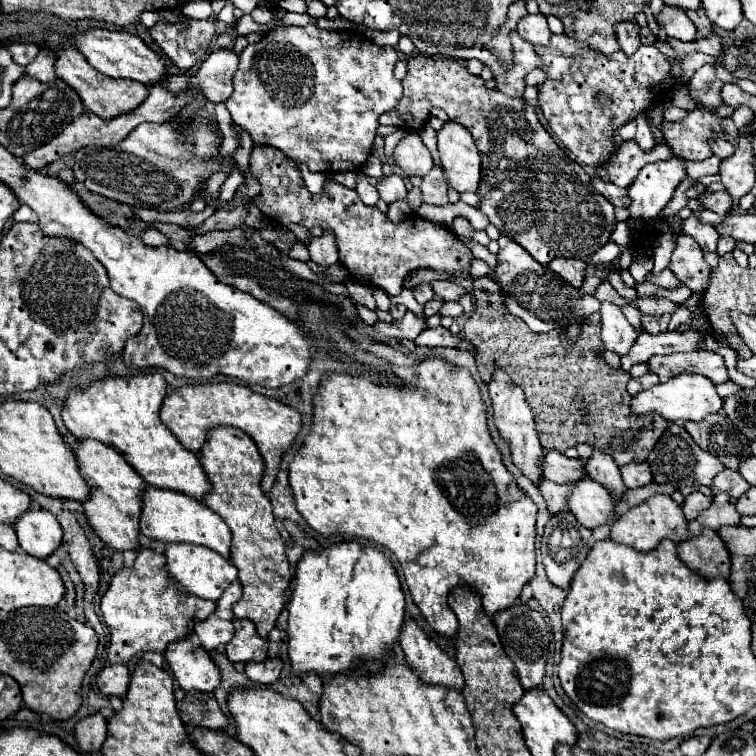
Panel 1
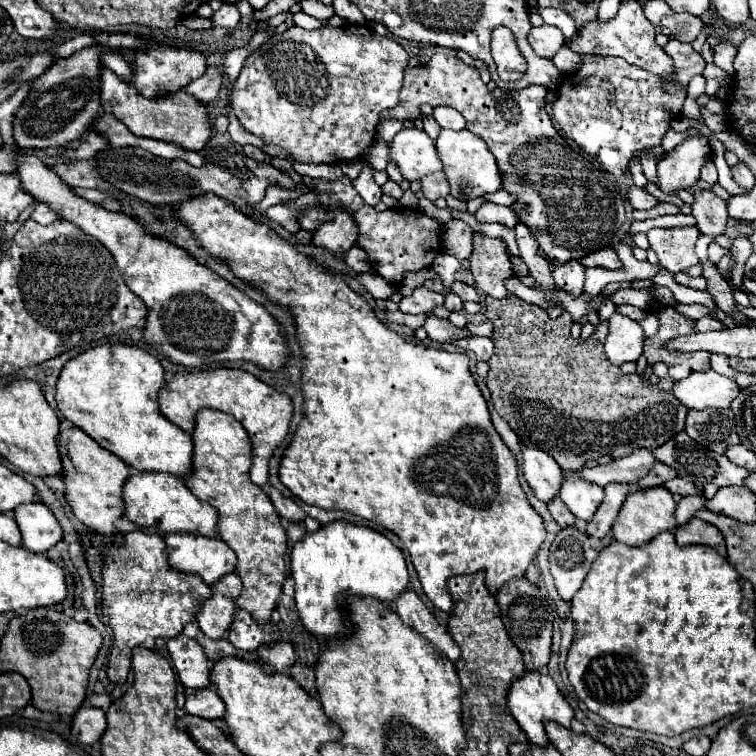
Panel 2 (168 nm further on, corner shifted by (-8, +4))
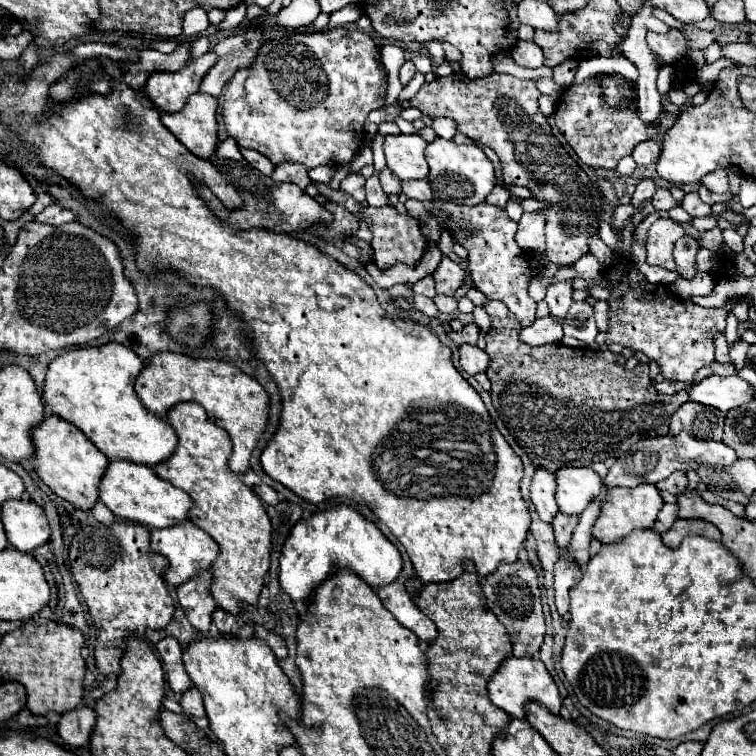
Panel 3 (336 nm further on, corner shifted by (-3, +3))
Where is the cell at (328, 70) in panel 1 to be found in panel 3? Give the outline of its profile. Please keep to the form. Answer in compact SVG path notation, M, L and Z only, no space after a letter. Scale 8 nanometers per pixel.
M336 27L324 33L310 33L310 35L286 35L286 37L278 37L272 39L268 43L262 45L256 61L248 67L248 69L240 69L232 81L224 87L224 95L222 95L222 119L226 125L226 131L232 139L236 139L236 143L240 147L246 149L254 149L258 153L262 153L264 157L268 157L274 165L280 163L302 163L306 165L306 169L314 169L318 165L348 165L356 151L362 147L366 133L364 133L364 121L368 117L370 111L384 107L384 97L386 97L386 71L382 69L382 65L374 59L378 47L374 43L374 39L370 39L366 33L356 31L356 29L344 29L344 27Z

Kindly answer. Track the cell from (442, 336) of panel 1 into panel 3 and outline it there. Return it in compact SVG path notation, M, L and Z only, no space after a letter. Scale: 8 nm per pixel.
M462 345L458 351L460 351L460 367L466 373L476 375L476 373L484 373L490 367L490 359L482 349L472 345Z

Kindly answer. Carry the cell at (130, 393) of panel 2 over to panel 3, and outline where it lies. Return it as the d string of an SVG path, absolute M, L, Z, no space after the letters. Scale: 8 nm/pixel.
M106 343L102 347L86 347L86 349L74 349L58 355L50 365L44 381L44 403L52 409L52 413L60 415L62 419L78 425L84 435L110 459L128 459L132 463L142 463L148 467L154 467L168 459L178 443L178 437L172 427L162 417L156 417L148 413L134 393L134 381L138 373L144 369L142 359L134 355L128 347L122 347L120 343Z

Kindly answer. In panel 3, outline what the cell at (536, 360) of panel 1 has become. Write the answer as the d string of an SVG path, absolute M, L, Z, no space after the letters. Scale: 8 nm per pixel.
M490 301L484 309L492 321L492 327L486 335L486 353L490 355L490 369L486 375L492 383L492 403L522 451L550 473L556 473L562 465L584 467L596 461L606 461L608 457L620 457L638 439L666 435L670 417L688 401L688 391L674 395L658 393L648 377L648 365L644 363L628 371L624 355L616 355L612 351L572 349L560 343L528 347L518 341L522 327L504 303Z

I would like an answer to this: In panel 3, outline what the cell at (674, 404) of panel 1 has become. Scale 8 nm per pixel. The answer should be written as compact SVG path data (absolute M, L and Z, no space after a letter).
M712 375L712 377L706 377L702 383L692 385L688 389L688 395L696 403L710 405L728 413L730 409L742 407L744 403L752 401L754 387L738 375L732 375L732 377Z

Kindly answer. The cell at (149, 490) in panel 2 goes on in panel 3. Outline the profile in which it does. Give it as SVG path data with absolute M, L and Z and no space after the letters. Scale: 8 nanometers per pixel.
M126 459L110 461L106 467L106 473L100 479L98 485L100 501L120 519L146 525L150 529L160 527L172 527L174 523L188 521L188 511L192 507L190 495L186 495L182 489L170 485L168 481L158 479L154 469L148 465L138 465Z

